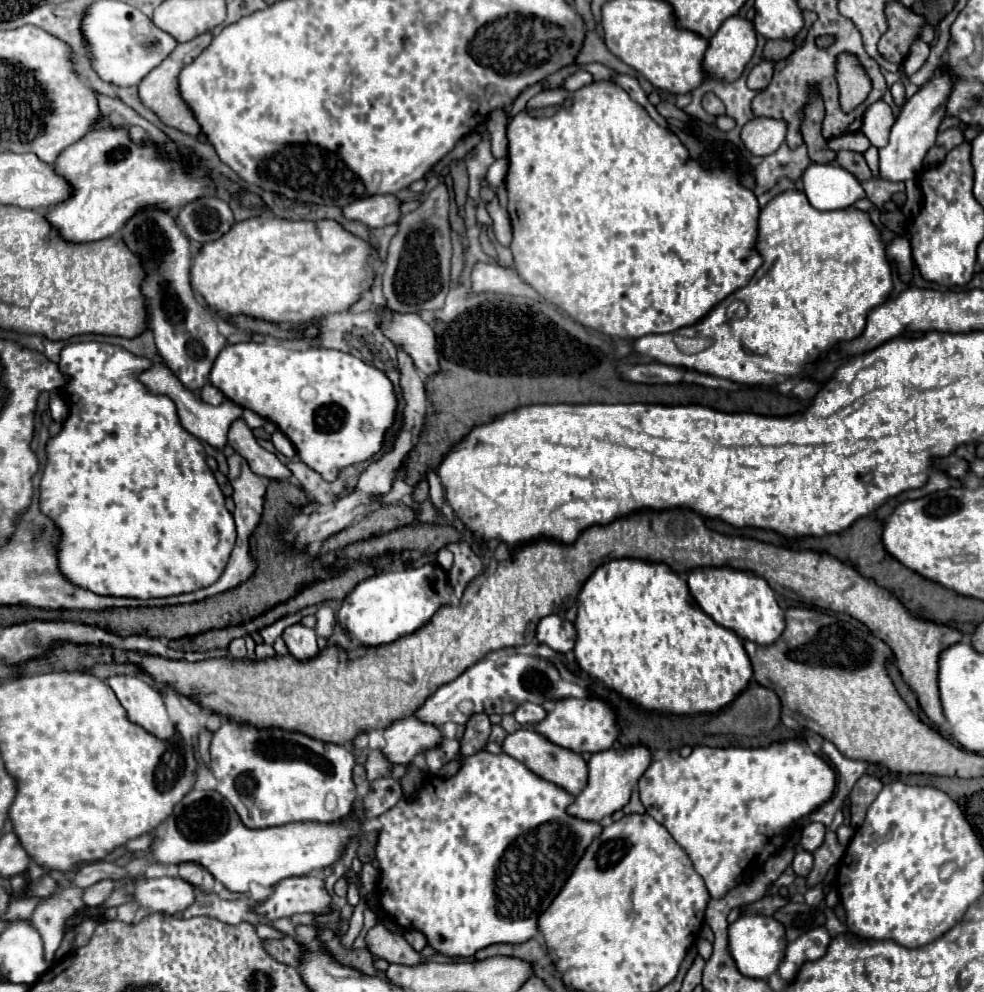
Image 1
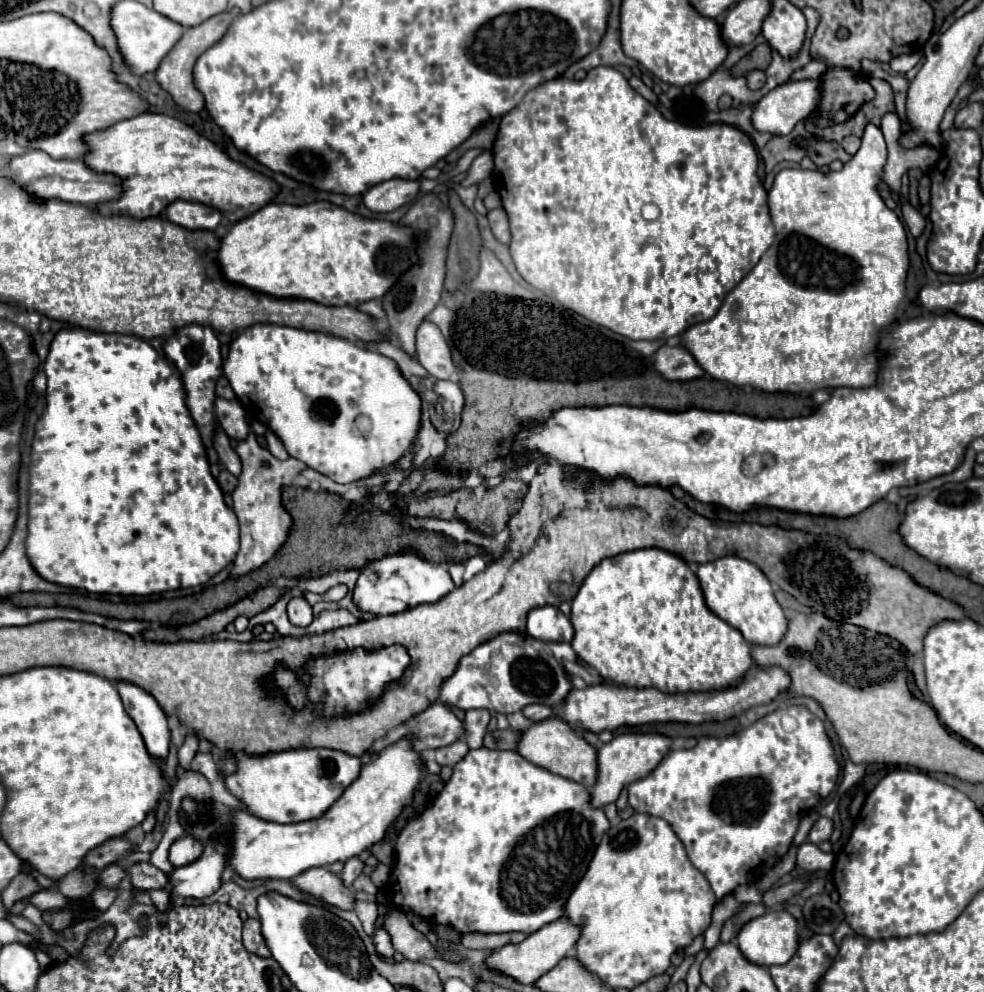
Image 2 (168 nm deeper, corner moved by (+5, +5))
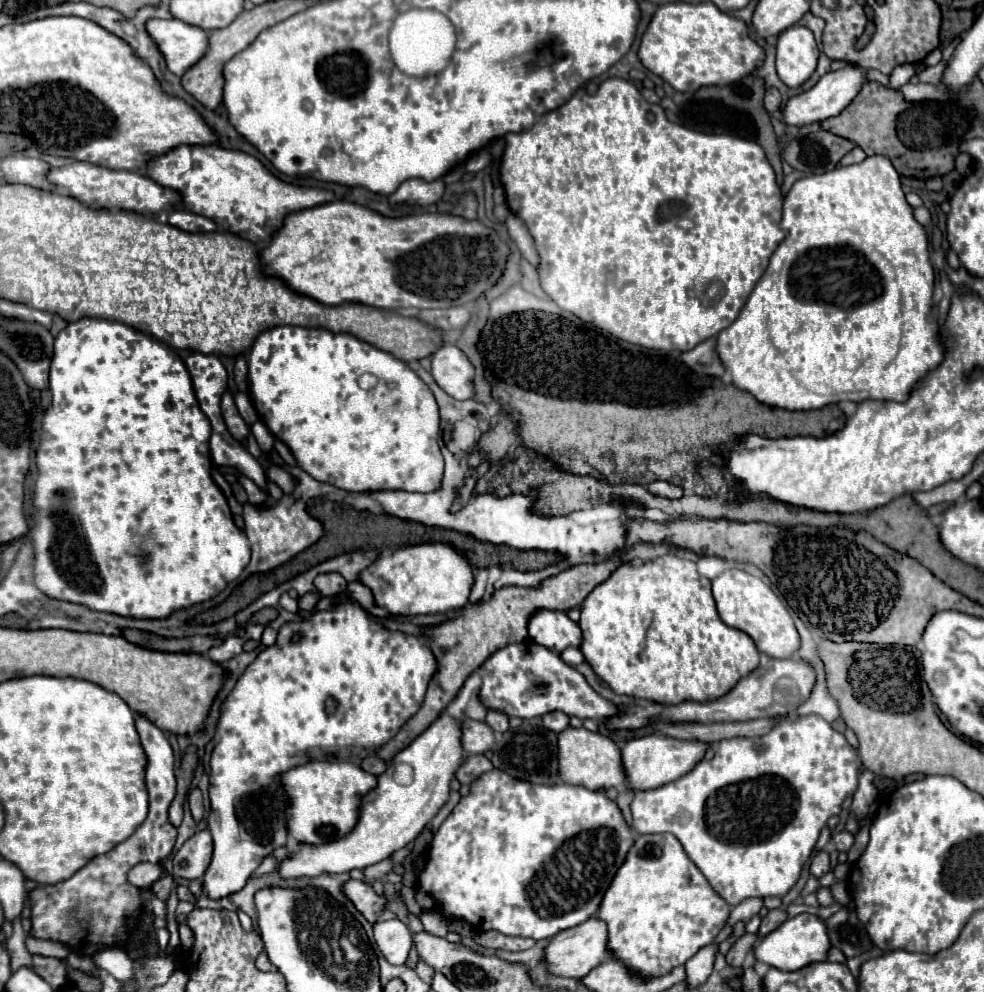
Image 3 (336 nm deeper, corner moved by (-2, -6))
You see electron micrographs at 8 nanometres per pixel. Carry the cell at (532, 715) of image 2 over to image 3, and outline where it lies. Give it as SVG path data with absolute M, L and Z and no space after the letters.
M560 711L546 713L542 719L544 719L544 727L554 731L554 733L562 733L568 727L568 721L570 721L570 717L566 713L560 713Z

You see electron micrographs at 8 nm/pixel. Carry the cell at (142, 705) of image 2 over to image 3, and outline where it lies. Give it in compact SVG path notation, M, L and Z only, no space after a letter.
M140 717L136 719L136 729L140 733L142 749L146 753L146 771L144 783L150 795L150 811L146 821L134 831L132 837L116 845L112 851L94 857L70 879L60 881L56 885L38 885L30 891L32 903L32 931L30 935L36 939L58 941L66 945L76 955L88 955L114 947L116 943L130 941L140 945L146 931L142 925L154 923L154 913L142 909L144 901L140 889L128 883L128 871L142 863L158 863L166 859L176 841L176 827L168 821L168 807L176 795L176 775L174 775L174 753L164 735L154 723Z

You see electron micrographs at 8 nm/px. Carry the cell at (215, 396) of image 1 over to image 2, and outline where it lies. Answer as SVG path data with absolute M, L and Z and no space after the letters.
M223 376L217 380L217 386L215 386L215 394L217 394L219 398L225 398L225 400L233 400L233 398L235 398L235 392L231 390L229 382L227 382Z

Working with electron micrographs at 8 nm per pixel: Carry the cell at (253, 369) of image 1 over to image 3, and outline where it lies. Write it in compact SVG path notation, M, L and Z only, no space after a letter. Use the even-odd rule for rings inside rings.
M272 327L264 333L258 335L250 357L248 357L248 381L250 381L250 397L252 403L262 419L262 423L266 423L266 427L280 439L284 441L290 451L294 453L298 465L310 473L316 481L322 483L330 483L338 489L344 491L390 491L390 489L402 489L402 491L420 491L420 493L428 493L428 491L436 491L440 489L442 483L442 473L444 473L444 459L438 447L438 431L440 431L440 415L438 415L438 405L436 399L432 395L432 391L428 389L428 385L418 377L418 373L404 361L396 359L392 353L382 351L350 333L332 333L328 329L310 329L310 327ZM362 375L374 375L378 379L378 383L372 389L362 389L360 387L360 377Z

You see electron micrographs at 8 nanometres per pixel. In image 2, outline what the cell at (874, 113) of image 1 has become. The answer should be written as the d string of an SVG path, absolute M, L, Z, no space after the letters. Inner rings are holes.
M869 122L861 136L859 152L839 172L821 174L819 170L787 168L775 176L773 188L769 190L769 196L767 196L769 214L771 214L771 220L777 230L775 242L763 254L763 258L757 262L757 266L737 284L737 288L727 294L723 306L711 320L695 324L681 334L681 346L689 346L689 350L693 350L693 358L697 358L697 362L701 362L701 368L707 374L711 374L717 380L725 380L725 382L731 382L737 386L753 386L753 388L759 388L765 392L801 392L801 390L813 392L813 390L821 390L821 388L839 388L839 386L865 388L865 386L875 384L875 374L879 368L879 358L875 356L877 342L881 338L881 332L893 322L899 302L905 296L905 276L907 276L907 268L909 268L907 234L905 234L903 222L897 218L897 214L893 210L889 210L883 204L883 200L877 192L877 184L881 182L881 170L883 170L885 160L887 160L887 146L885 146L883 132L879 126ZM735 304L739 304L737 310L733 310Z

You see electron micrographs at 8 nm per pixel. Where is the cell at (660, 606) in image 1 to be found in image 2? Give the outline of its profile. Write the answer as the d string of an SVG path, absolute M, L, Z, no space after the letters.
M659 548L631 550L601 560L571 602L571 624L575 628L571 646L577 656L619 686L657 688L667 694L727 690L737 686L753 664L743 634L707 608L691 568L679 556Z

